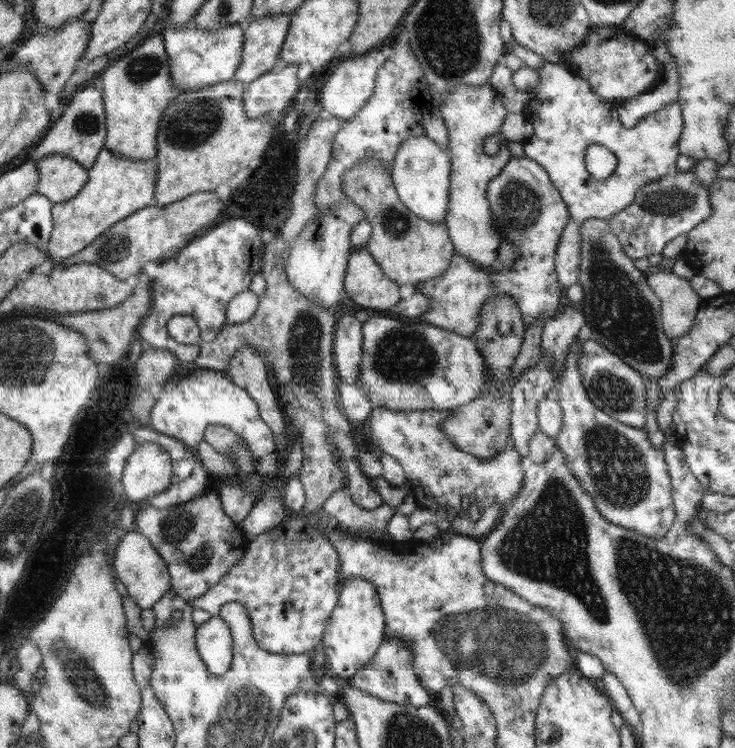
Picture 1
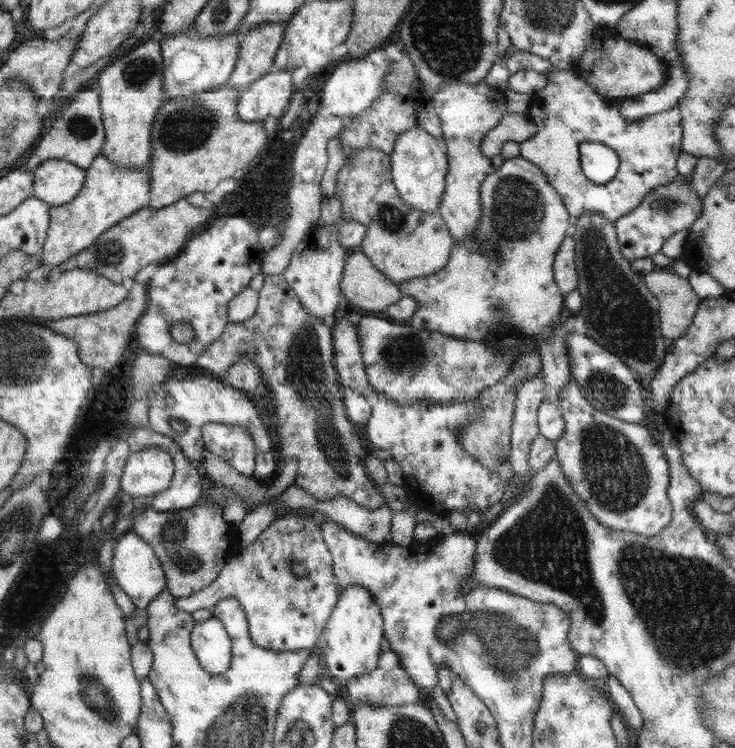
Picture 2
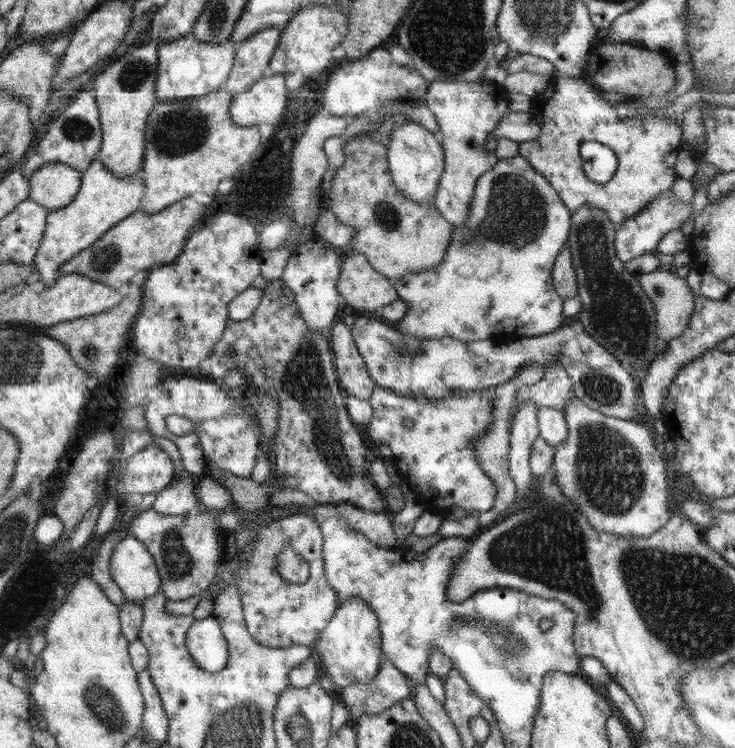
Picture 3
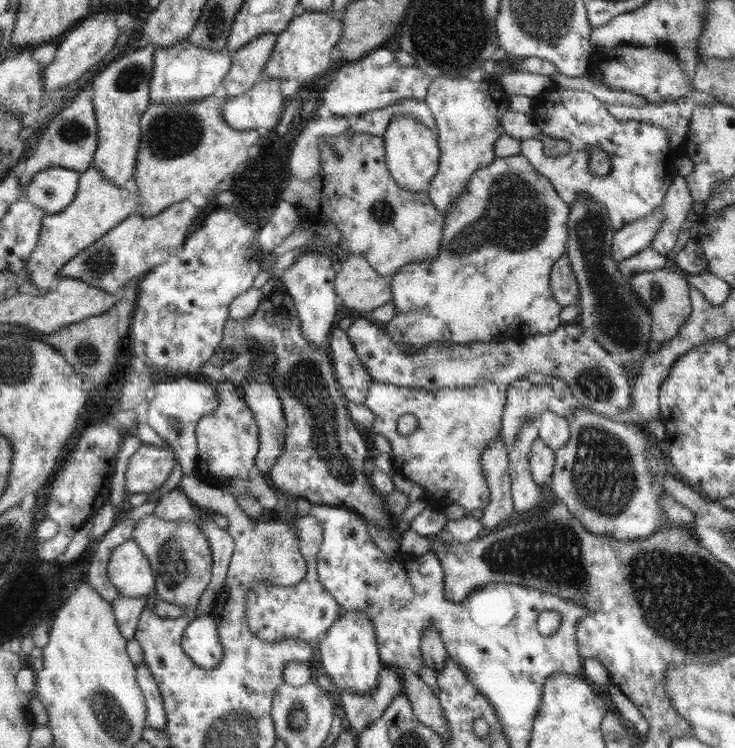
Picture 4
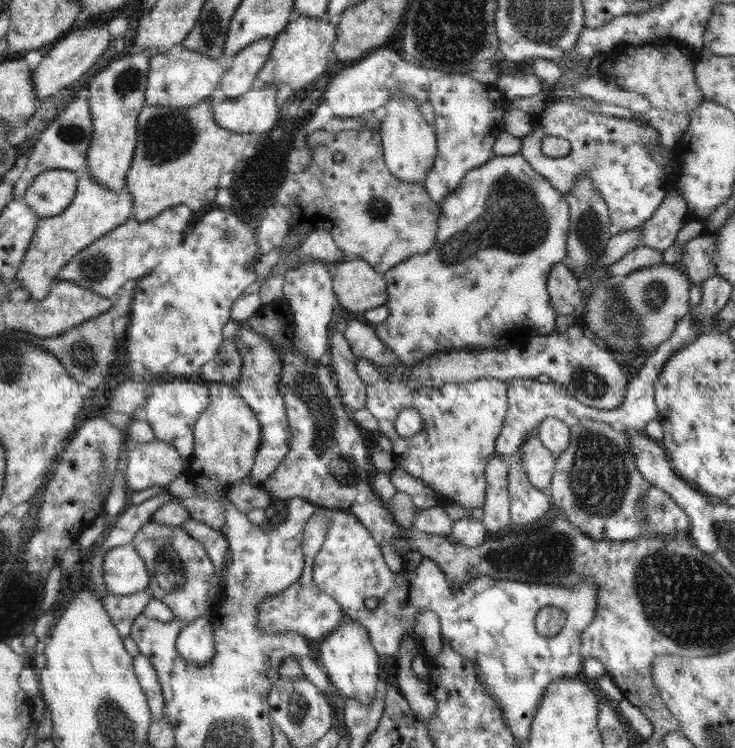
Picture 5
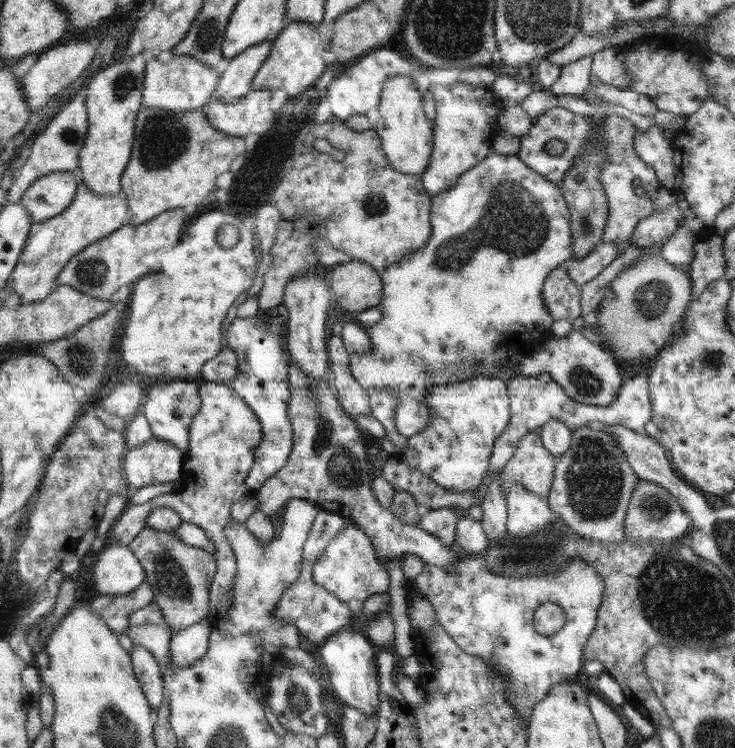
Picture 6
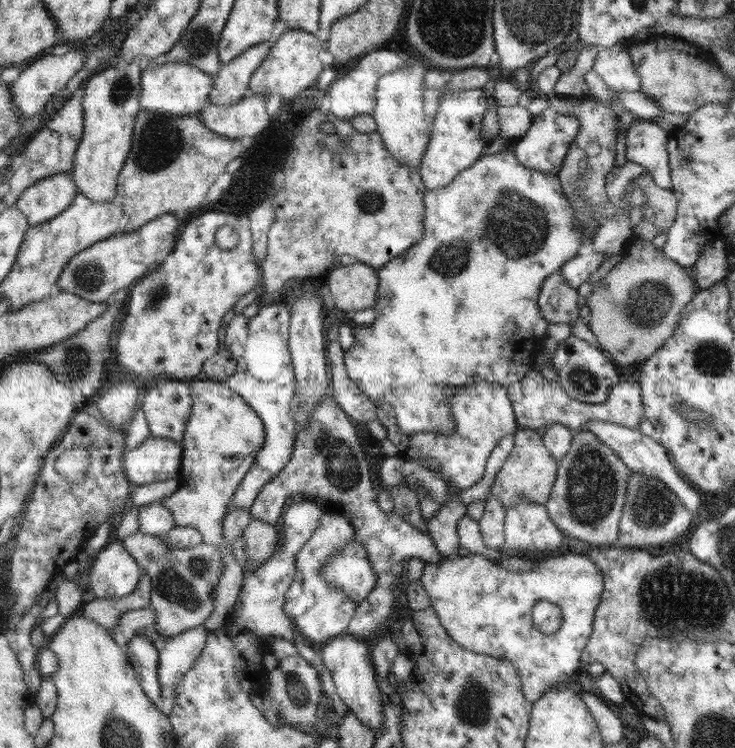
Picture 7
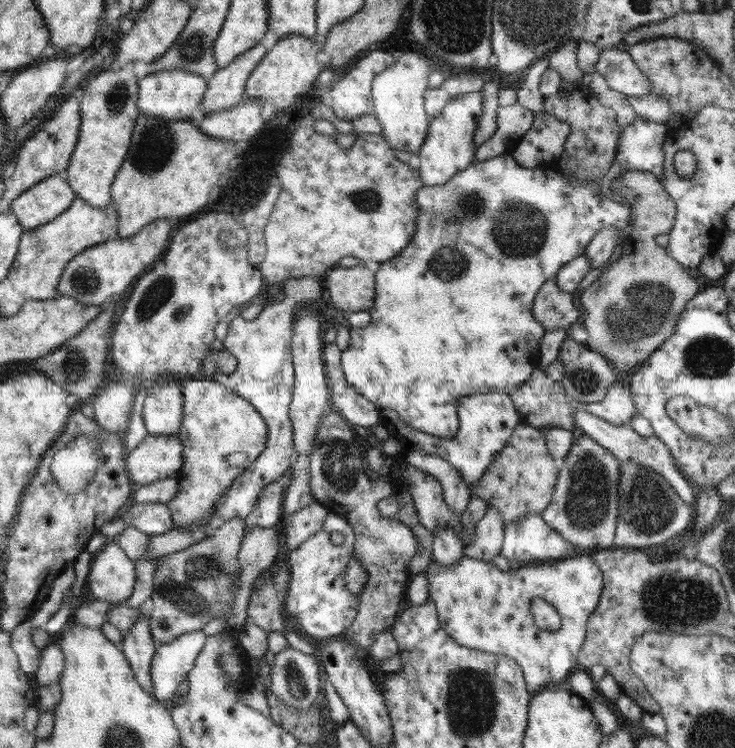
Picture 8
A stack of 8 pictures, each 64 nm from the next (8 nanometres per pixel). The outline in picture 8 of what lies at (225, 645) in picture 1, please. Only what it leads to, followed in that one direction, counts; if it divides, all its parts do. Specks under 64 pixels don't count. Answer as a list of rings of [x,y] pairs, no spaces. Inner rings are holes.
[[[201,630],[178,636],[169,644],[161,644],[153,659],[151,674],[154,684],[154,698],[164,705],[176,694],[177,686],[182,683],[195,660],[205,646],[207,635]]]

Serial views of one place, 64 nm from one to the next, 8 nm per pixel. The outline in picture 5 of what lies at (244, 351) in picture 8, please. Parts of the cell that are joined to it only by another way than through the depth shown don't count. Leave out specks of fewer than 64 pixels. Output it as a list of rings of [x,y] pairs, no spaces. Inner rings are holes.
[[[240,321],[240,332],[236,338],[238,351],[242,355],[242,370],[240,380],[236,382],[235,388],[242,400],[252,409],[256,415],[261,428],[260,447],[256,454],[255,463],[249,473],[248,480],[263,484],[272,474],[274,469],[282,463],[282,459],[288,449],[290,428],[284,406],[282,386],[280,386],[280,371],[282,371],[282,352],[276,350],[266,338],[262,338],[258,332],[254,332],[245,321]]]

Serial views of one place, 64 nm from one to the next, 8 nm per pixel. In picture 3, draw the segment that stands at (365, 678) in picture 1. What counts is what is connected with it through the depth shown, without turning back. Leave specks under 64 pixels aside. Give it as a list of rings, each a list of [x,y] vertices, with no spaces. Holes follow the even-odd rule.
[[[383,656],[380,669],[369,684],[352,684],[342,688],[338,696],[347,706],[351,724],[355,726],[361,716],[380,714],[394,704],[412,699],[412,688],[408,676]]]

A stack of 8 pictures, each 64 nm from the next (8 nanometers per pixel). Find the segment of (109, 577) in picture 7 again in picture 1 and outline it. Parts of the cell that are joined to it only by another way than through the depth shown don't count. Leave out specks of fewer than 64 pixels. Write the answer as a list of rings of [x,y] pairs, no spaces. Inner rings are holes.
[[[137,530],[123,533],[115,549],[113,561],[113,567],[116,568],[120,582],[126,586],[130,598],[140,608],[151,609],[168,590],[172,591],[167,562],[154,549],[150,540]]]

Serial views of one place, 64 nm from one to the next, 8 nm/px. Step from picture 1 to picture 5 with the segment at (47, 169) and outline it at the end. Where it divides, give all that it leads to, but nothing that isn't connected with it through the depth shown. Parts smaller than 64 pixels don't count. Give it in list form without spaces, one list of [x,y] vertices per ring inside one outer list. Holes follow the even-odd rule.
[[[64,169],[42,172],[34,178],[21,201],[32,207],[38,213],[38,218],[56,216],[76,196],[78,175]]]

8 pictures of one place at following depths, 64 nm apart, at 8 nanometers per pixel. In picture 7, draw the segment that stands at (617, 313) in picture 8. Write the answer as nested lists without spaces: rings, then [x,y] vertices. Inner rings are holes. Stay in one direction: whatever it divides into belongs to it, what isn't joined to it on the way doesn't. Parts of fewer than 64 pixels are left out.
[[[650,175],[632,180],[631,189],[640,188],[648,197],[648,200],[642,204],[645,220],[657,224],[663,233],[667,233],[677,216],[676,196],[670,189],[659,188]],[[639,237],[631,239],[622,260],[592,286],[594,293],[587,302],[592,316],[588,326],[596,335],[598,348],[606,352],[620,368],[630,366],[637,360],[650,358],[674,334],[683,308],[696,294],[694,278],[690,278],[682,266],[672,262],[652,242],[646,242]]]

